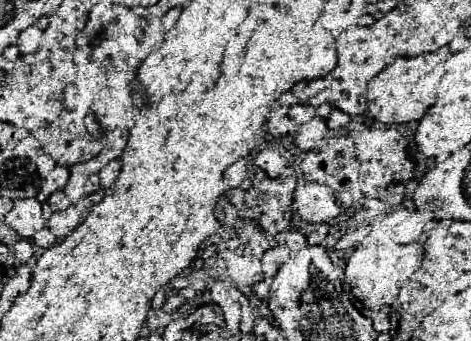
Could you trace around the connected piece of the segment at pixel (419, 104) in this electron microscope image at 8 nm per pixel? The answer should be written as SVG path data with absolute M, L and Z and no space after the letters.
M445 45L433 53L421 53L417 57L397 59L385 71L381 71L369 83L369 111L375 119L391 125L391 123L409 123L421 119L435 103L437 91L441 83L441 67L453 55L451 47Z

